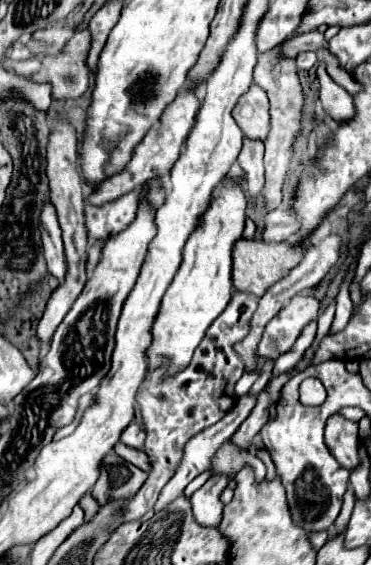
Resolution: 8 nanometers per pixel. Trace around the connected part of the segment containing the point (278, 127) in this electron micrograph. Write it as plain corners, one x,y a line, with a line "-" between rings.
279,44
277,48
265,54
259,54
259,62
253,74
255,84
259,84
269,94
269,100
271,100
271,134
269,134
269,142
265,142
265,194
263,194
269,210
281,204
281,186
293,158
293,144
303,130
301,110
303,110
305,96
303,96
303,88
299,80
299,70
295,66
295,60
285,58
281,54
281,46
283,44

